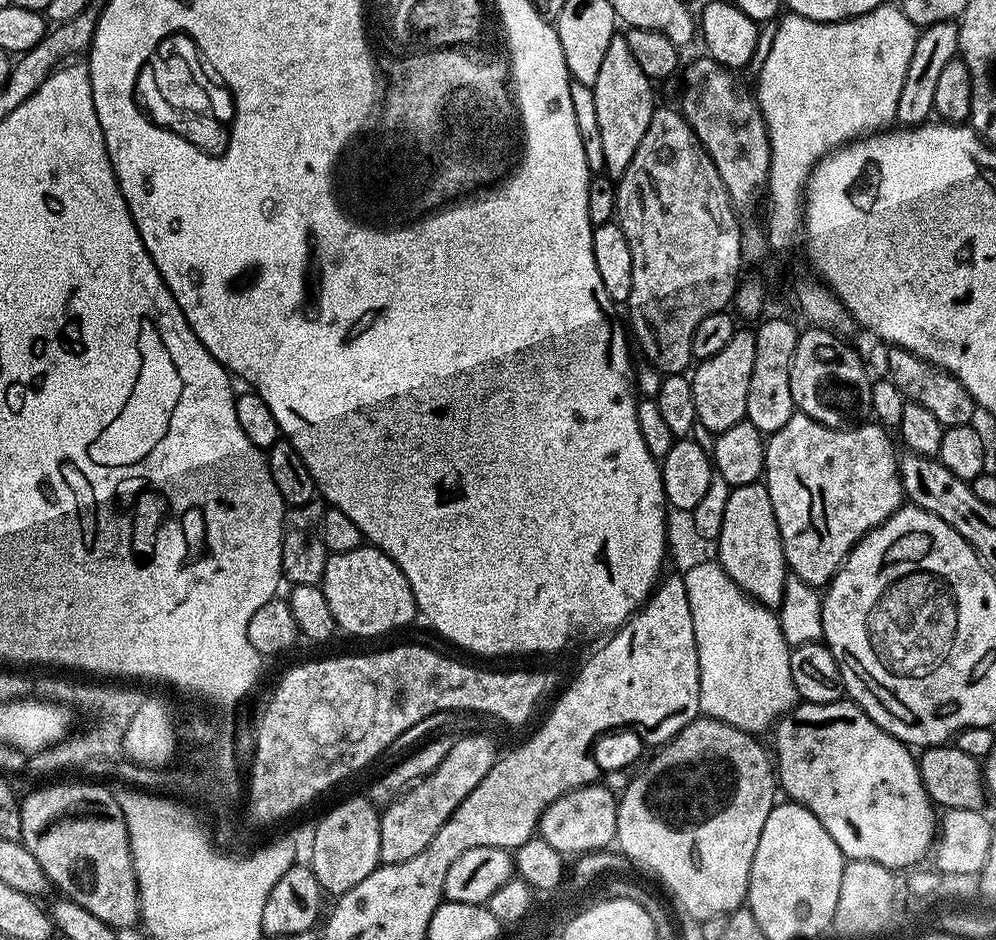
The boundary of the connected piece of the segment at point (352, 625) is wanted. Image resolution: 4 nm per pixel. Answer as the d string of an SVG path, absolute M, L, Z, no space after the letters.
M361 546L349 552L337 552L329 555L324 567L322 587L326 602L330 602L330 614L334 614L337 629L352 636L380 636L383 632L392 632L395 628L404 628L412 619L417 619L418 609L410 582L402 570L379 548Z

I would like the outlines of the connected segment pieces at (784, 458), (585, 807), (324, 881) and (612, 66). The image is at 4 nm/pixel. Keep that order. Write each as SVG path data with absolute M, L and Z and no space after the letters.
M793 411L790 422L786 422L786 426L782 426L782 430L771 433L767 437L764 446L764 475L762 482L767 486L770 494L770 502L774 506L774 518L778 522L778 530L782 538L782 546L784 547L784 563L787 571L791 575L802 578L802 582L806 582L810 586L814 586L817 590L823 589L828 581L835 576L836 571L843 564L846 557L850 554L850 550L862 537L870 530L877 528L882 522L889 520L899 508L905 503L904 487L900 481L900 462L898 459L898 451L892 445L892 440L887 431L881 425L875 422L869 424L860 424L857 428L853 426L845 426L843 428L831 428L822 422L814 422L814 418L810 418L806 414Z
M593 782L559 796L542 814L538 835L550 842L565 858L607 849L616 838L616 805L618 796L607 783Z
M363 795L356 796L353 800L344 800L337 808L332 808L316 824L316 833L312 836L312 860L310 867L312 873L318 878L321 889L325 893L339 894L348 892L366 874L370 874L380 864L380 812L376 805L370 803Z
M627 35L613 36L610 46L606 46L606 54L602 58L602 66L598 66L598 78L591 84L594 94L594 110L598 114L598 134L602 134L602 154L604 155L604 172L613 178L619 178L630 166L630 158L634 158L634 150L638 150L638 142L642 142L642 134L650 126L650 118L658 107L656 96L652 93L653 81L638 66L634 54L630 54Z

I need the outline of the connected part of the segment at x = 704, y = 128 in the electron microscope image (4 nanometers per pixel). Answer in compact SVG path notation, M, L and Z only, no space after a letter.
M703 59L696 60L688 69L686 69L687 67L683 69L683 72L685 71L684 89L680 92L678 111L694 130L694 134L700 140L700 145L710 154L710 158L726 186L732 207L741 213L748 212L755 206L756 200L763 201L766 196L771 160L771 144L768 141L767 126L764 124L755 95L749 89L747 92L736 81L737 73L733 69L723 68L716 60Z

